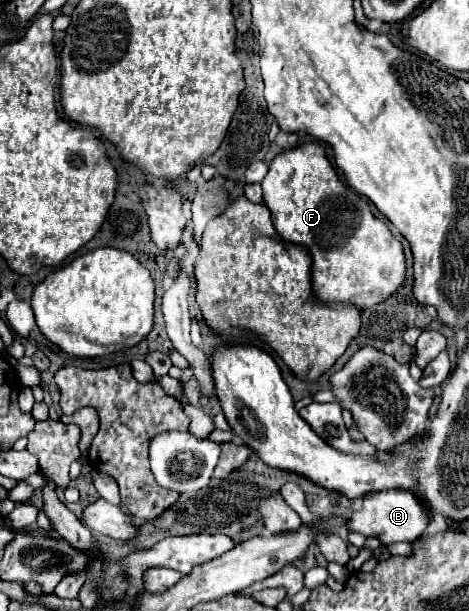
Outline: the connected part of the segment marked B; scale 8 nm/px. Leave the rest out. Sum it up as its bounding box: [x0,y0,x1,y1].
[347,491,429,545]

